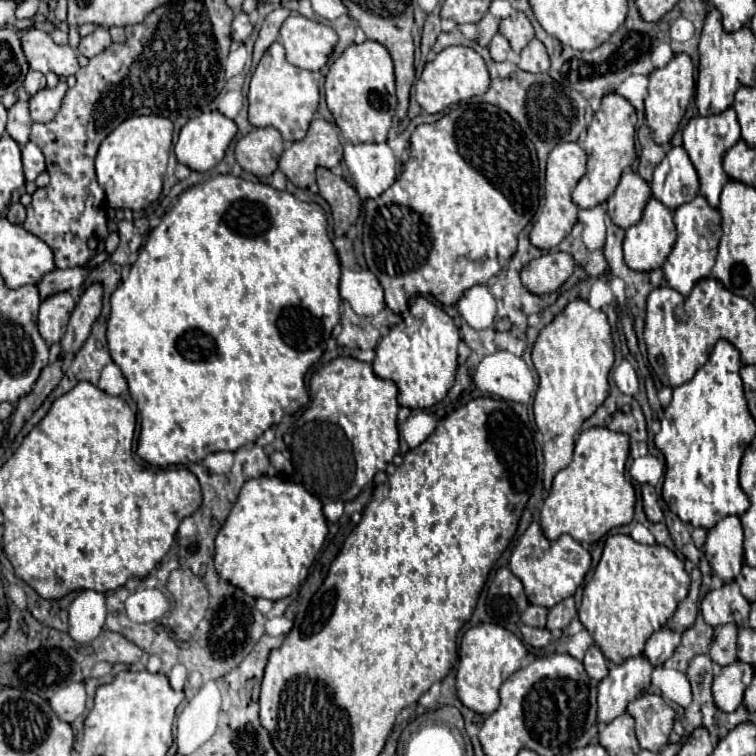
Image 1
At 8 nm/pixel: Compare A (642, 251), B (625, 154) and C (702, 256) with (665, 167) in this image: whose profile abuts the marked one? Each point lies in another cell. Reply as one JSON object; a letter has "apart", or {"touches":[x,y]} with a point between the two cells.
{"A":{"touches":[662,202]},"B":"apart","C":{"touches":[685,202]}}

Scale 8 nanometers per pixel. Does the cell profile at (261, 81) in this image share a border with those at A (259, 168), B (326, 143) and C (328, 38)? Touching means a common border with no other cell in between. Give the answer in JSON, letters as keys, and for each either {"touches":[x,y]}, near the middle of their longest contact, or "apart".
{"A":{"touches":[275,129]},"B":{"touches":[305,134]},"C":{"touches":[291,63]}}

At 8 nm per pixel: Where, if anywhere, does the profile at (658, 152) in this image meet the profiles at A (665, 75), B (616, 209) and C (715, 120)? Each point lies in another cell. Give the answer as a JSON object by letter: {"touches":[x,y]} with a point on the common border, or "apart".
{"A":{"touches":[652,137]},"B":{"touches":[641,176]},"C":"apart"}

